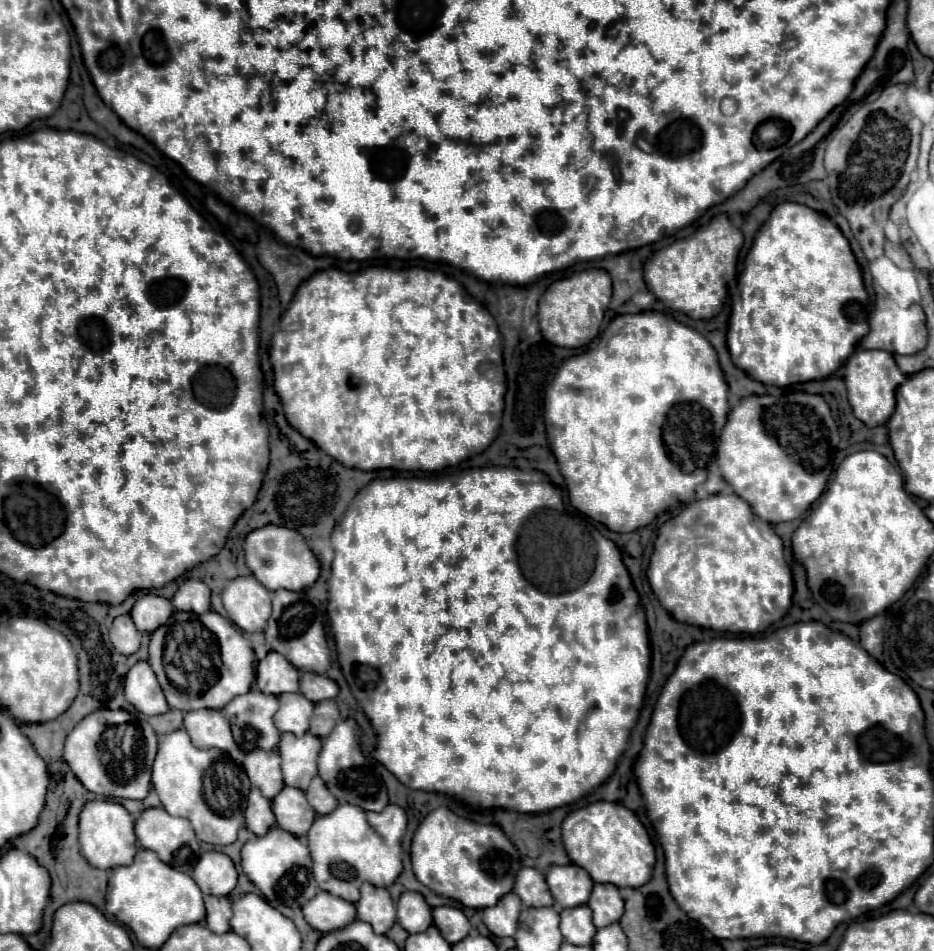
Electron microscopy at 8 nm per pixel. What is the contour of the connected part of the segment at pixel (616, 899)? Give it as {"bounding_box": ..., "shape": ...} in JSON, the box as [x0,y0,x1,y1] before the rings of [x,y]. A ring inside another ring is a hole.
{"bounding_box":[588,883,624,929],"shape":[[[604,883],[604,885],[594,885],[594,891],[590,895],[590,901],[588,901],[592,913],[594,913],[594,925],[598,929],[610,925],[610,923],[616,923],[622,913],[624,913],[624,901],[618,893],[618,887],[616,885],[610,885],[610,883]]]}

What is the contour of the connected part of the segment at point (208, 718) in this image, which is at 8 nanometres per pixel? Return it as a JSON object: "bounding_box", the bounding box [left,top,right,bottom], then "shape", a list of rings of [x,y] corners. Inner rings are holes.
{"bounding_box":[184,709,234,751],"shape":[[[218,709],[188,711],[184,715],[184,729],[200,749],[218,747],[222,751],[230,751],[234,747],[230,723]]]}

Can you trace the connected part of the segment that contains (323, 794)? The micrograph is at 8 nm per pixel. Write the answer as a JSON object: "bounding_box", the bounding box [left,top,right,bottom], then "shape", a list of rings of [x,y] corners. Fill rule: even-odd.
{"bounding_box":[306,777,338,815],"shape":[[[314,777],[314,781],[310,783],[310,789],[306,791],[306,799],[310,801],[310,805],[314,807],[314,811],[318,815],[326,815],[338,807],[336,797],[326,789],[326,785],[320,777]]]}

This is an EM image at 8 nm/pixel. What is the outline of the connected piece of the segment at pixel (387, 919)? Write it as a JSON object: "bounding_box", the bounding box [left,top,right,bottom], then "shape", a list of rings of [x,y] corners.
{"bounding_box":[356,885,396,933],"shape":[[[362,885],[362,897],[356,903],[358,919],[374,925],[376,933],[386,933],[396,923],[396,905],[386,887]]]}

